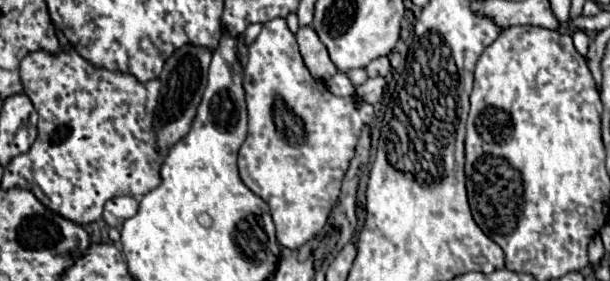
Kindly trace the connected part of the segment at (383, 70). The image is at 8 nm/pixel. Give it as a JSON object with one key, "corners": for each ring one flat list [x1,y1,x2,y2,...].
{"corners":[[377,57,377,59,373,59,365,69,367,69,369,77,377,77,377,75,385,77,385,75,391,71,391,65,389,65,389,59,387,59,387,57]]}

